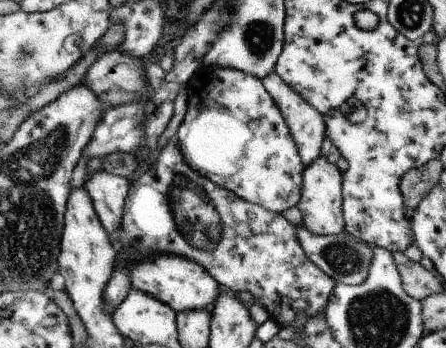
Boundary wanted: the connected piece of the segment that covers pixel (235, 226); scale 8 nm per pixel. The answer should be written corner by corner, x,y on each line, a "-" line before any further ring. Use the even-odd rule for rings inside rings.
175,140
166,143
157,150
147,164
131,180
131,191
128,192
127,203
123,212
122,235
120,237
120,251
117,251
114,275
107,285
106,298
108,311
114,313
119,305
127,299
132,288
132,265
152,259
158,253
164,255
178,255
188,257
204,266
221,287
232,289
234,292
248,291
255,297
255,301
264,303
269,319
273,319
280,328
294,323
298,313
304,313
308,319
322,317
337,282
328,277
304,253
299,238
296,237
296,224
287,220
282,214
264,209
264,206
246,201
232,190
216,185
209,178
204,177
187,164

